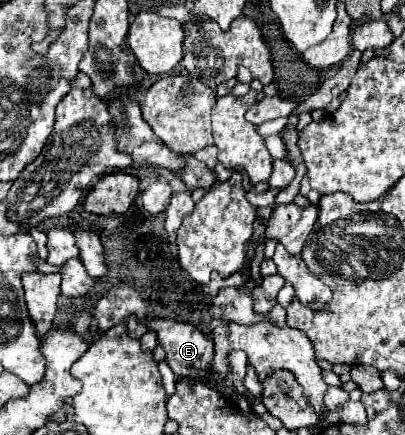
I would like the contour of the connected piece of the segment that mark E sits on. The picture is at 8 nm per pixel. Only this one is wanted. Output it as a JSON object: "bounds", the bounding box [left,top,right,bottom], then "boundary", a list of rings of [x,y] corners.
{"bounds":[149,318,213,380],"boundary":[[[155,318],[149,322],[149,328],[157,332],[157,338],[167,352],[167,364],[177,376],[199,380],[211,376],[209,360],[213,360],[213,340],[197,326]]]}

